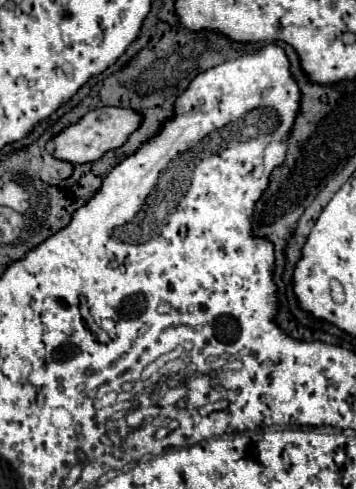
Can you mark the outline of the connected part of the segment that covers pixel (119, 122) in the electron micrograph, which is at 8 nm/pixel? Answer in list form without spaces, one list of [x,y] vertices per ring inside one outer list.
[[[100,107],[90,113],[86,113],[80,121],[66,125],[58,135],[52,137],[54,143],[54,157],[68,161],[68,163],[90,163],[100,159],[106,151],[120,147],[126,137],[140,125],[142,117],[136,115],[130,109],[120,109],[120,107]]]

